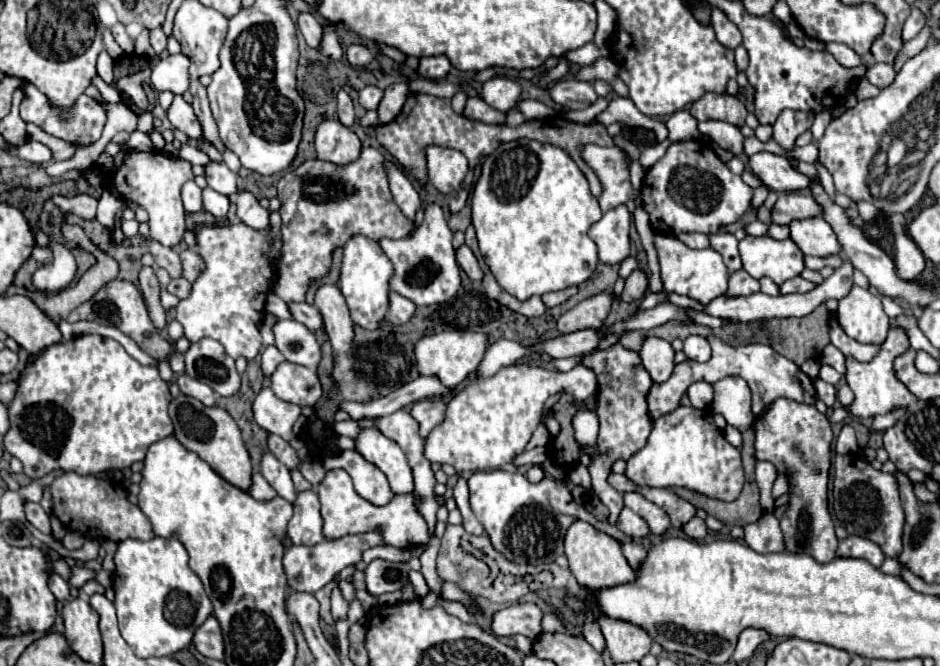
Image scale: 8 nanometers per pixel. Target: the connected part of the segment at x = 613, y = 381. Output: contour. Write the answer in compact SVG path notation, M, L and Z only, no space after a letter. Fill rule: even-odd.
M620 342L612 344L606 350L594 350L586 354L582 358L582 364L596 374L596 380L598 380L596 412L600 418L600 434L598 434L596 446L582 446L582 450L592 456L592 462L590 462L592 490L598 494L602 504L610 510L608 522L616 524L620 510L624 508L624 500L622 500L622 494L608 484L608 476L616 460L628 460L632 454L642 450L648 442L648 436L654 424L648 414L648 404L646 404L652 378L640 360L640 354L624 348Z

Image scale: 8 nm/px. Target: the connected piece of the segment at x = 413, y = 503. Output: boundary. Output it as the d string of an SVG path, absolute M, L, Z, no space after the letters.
M330 470L326 472L324 480L320 482L320 486L316 488L318 496L320 496L320 504L322 504L322 518L324 518L324 536L328 540L334 538L342 538L346 534L360 534L360 532L368 532L372 528L378 528L384 536L384 542L396 548L408 548L408 544L412 546L420 546L420 544L428 544L430 536L424 524L424 518L418 510L420 498L416 494L400 494L394 496L386 506L376 506L368 500L364 500L352 486L352 478L348 476L346 470Z

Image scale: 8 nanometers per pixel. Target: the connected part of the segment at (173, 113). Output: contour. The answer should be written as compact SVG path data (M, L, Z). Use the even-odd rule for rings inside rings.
M176 96L170 110L168 110L168 118L172 122L172 126L176 130L182 130L188 138L194 138L198 140L202 136L202 126L200 126L200 120L196 118L192 106L182 98L182 96Z

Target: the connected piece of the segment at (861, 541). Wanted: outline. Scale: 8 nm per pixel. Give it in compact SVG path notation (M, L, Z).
M848 536L848 538L840 540L838 556L862 558L862 560L868 560L874 568L880 568L880 564L884 562L884 552L880 550L880 546L868 538L860 538L860 536Z

